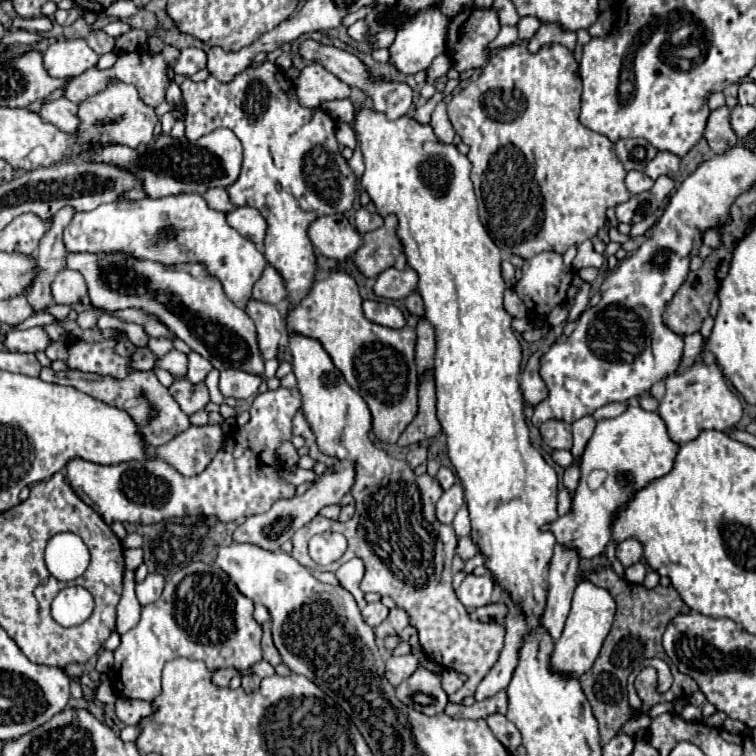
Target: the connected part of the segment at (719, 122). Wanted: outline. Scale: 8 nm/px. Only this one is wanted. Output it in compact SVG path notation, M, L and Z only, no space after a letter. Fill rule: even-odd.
M720 106L720 108L712 110L708 116L704 138L708 140L708 144L714 152L726 152L732 144L738 142L736 134L732 132L732 126L730 126L728 112L730 110L726 106Z

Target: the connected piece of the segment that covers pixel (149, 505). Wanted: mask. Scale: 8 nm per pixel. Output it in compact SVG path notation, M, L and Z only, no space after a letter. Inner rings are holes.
M278 388L258 394L250 406L250 420L244 426L234 426L222 448L216 452L212 462L204 468L204 472L196 476L182 476L176 468L172 468L162 458L148 460L128 460L120 464L94 464L82 458L74 458L66 466L66 478L74 492L94 508L106 524L112 522L134 522L134 524L156 524L172 516L214 516L220 522L238 522L252 514L262 514L270 510L270 506L280 498L292 498L296 494L296 486L288 484L282 478L282 468L276 456L278 446L284 440L292 440L292 418L300 408L300 392L296 388Z

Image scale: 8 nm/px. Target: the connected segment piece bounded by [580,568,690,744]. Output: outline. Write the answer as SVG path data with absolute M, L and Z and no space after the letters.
M602 568L600 572L586 574L588 580L592 580L596 586L606 588L612 598L618 604L618 612L614 616L612 630L608 634L608 640L604 640L604 646L594 662L594 666L580 676L582 690L592 704L594 716L600 726L600 742L606 744L610 738L614 738L618 732L622 732L622 726L632 720L632 706L628 704L628 692L626 692L626 678L634 666L638 666L646 656L662 658L664 662L670 662L664 648L662 648L662 632L676 614L690 612L690 608L682 602L680 594L674 586L656 586L652 590L644 588L642 584L630 584L616 576L612 568Z

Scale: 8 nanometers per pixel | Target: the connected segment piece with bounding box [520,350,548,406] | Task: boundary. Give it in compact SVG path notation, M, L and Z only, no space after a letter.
M534 352L522 372L522 378L520 378L520 388L522 388L522 394L524 394L524 400L532 406L536 406L540 400L544 400L544 396L548 396L548 390L544 388L544 382L540 380L540 356L542 352Z

